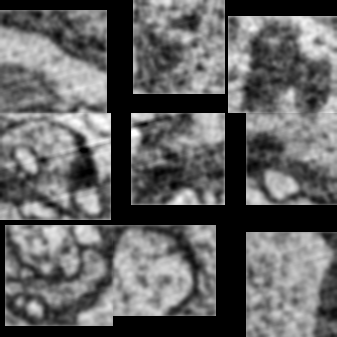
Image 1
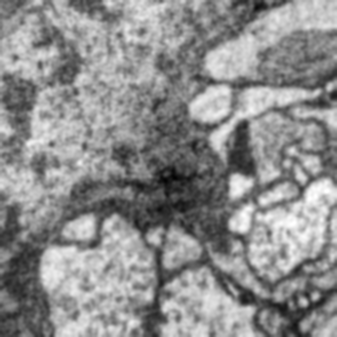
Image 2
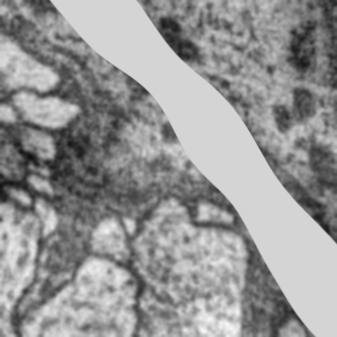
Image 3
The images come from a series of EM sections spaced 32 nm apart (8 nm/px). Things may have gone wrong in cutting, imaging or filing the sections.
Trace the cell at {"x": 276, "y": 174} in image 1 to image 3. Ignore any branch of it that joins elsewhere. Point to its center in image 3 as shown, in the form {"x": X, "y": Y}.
{"x": 208, "y": 213}

